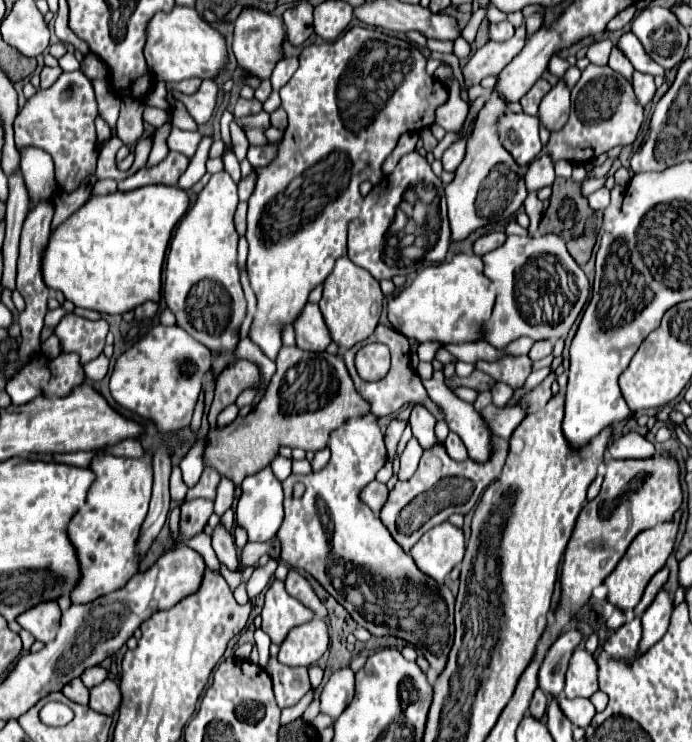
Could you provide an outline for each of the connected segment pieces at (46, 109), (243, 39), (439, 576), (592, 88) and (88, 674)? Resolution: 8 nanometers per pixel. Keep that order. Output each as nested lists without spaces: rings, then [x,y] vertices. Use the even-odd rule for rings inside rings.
[[[82,70],[64,72],[50,90],[38,90],[14,120],[16,146],[36,146],[46,150],[56,166],[56,182],[62,190],[72,192],[80,182],[96,170],[96,130],[94,120],[98,116],[92,80]]]
[[[248,8],[242,10],[240,16],[234,22],[234,42],[232,42],[232,50],[234,56],[238,60],[238,64],[248,70],[250,74],[254,74],[260,80],[268,80],[274,66],[278,64],[278,60],[282,60],[282,44],[286,38],[286,30],[284,30],[284,22],[278,16],[270,16],[264,14],[262,10],[256,8]]]
[[[442,522],[428,530],[418,540],[418,544],[412,546],[410,554],[424,574],[442,584],[450,570],[458,562],[462,562],[464,550],[466,550],[464,530],[450,522]]]
[[[590,64],[582,72],[582,78],[578,80],[578,84],[572,88],[572,110],[570,110],[568,122],[564,124],[562,130],[550,132],[550,140],[546,146],[542,146],[542,152],[536,156],[536,160],[542,156],[550,156],[552,164],[556,164],[558,160],[566,160],[570,164],[586,164],[586,162],[592,162],[594,158],[598,158],[600,154],[608,152],[614,146],[632,144],[636,140],[636,134],[638,134],[642,120],[644,120],[642,112],[644,110],[638,104],[634,90],[632,90],[632,84],[628,80],[624,80],[618,72],[612,72],[612,68],[608,68],[608,66]]]
[[[92,666],[92,668],[86,668],[86,672],[82,672],[80,680],[86,684],[86,688],[92,688],[96,684],[100,684],[102,680],[106,680],[108,672],[102,668],[102,666]]]

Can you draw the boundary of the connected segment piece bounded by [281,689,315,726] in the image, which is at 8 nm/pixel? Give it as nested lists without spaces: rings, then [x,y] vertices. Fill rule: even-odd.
[[[311,689],[295,706],[284,708],[281,712],[281,725],[286,725],[300,717],[312,702],[314,689]]]

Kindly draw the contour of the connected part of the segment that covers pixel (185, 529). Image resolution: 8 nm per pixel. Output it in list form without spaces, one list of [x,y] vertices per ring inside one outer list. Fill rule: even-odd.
[[[186,500],[182,504],[182,518],[180,518],[180,532],[184,538],[192,538],[194,534],[202,532],[208,518],[212,514],[210,500]]]

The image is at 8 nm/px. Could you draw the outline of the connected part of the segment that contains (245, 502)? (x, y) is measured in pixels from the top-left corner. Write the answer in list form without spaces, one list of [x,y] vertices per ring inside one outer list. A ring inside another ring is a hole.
[[[270,466],[262,468],[254,476],[246,476],[246,480],[242,482],[242,496],[238,500],[236,520],[248,532],[250,542],[268,542],[268,540],[272,540],[276,536],[276,532],[278,532],[280,524],[282,524],[282,518],[284,518],[282,500],[284,500],[282,484],[274,476]]]

